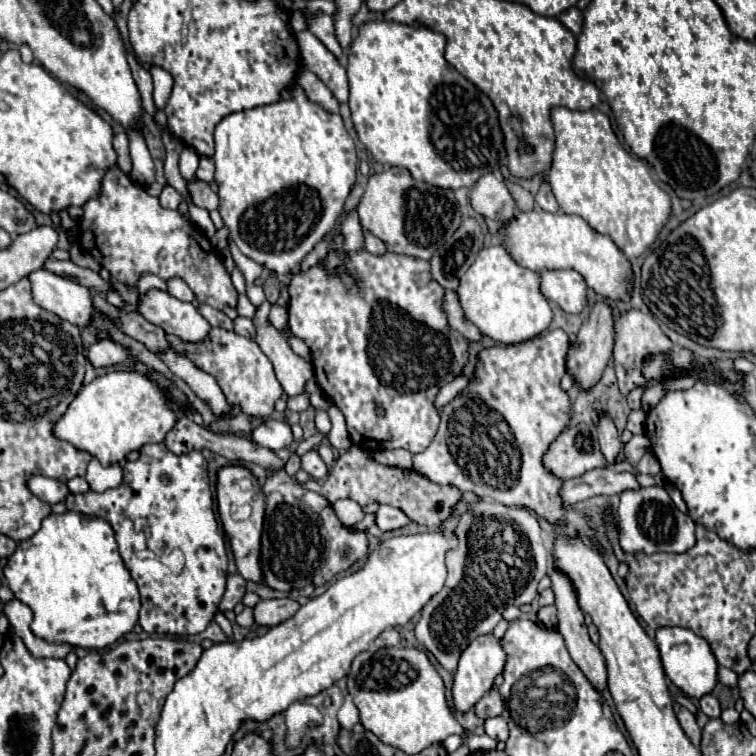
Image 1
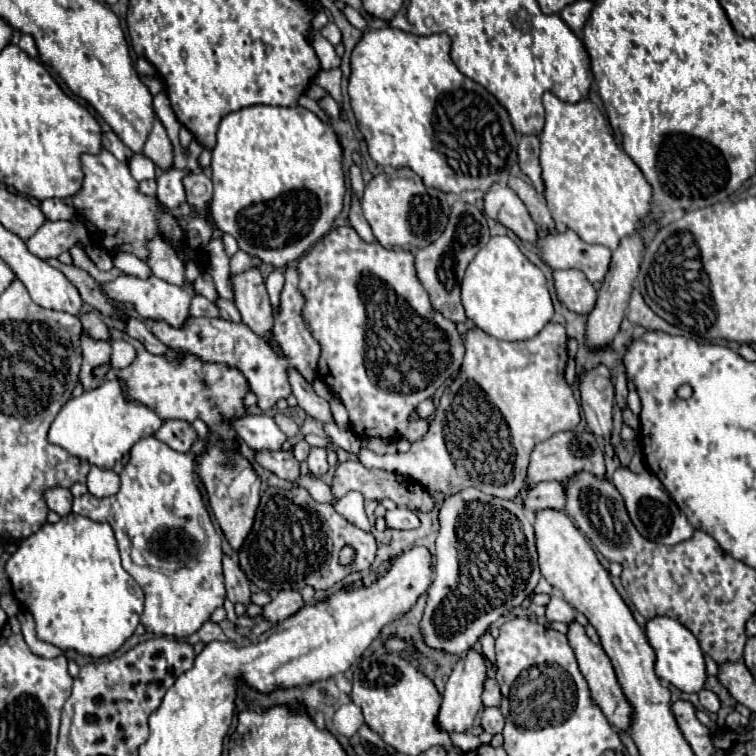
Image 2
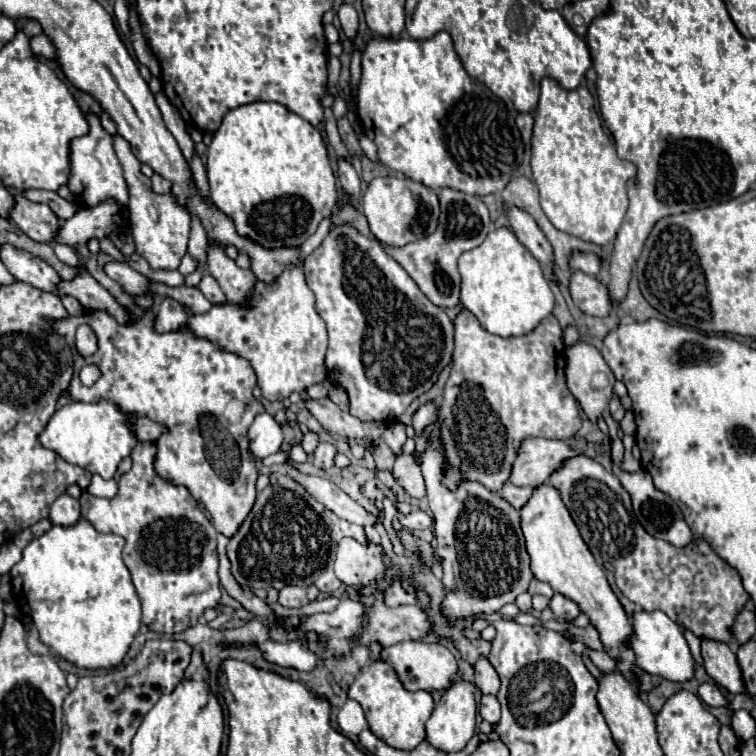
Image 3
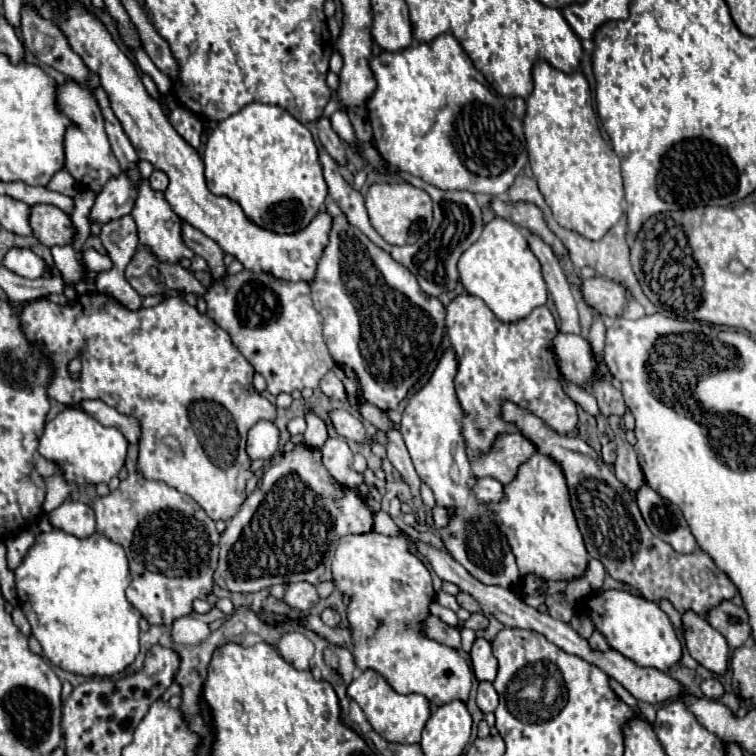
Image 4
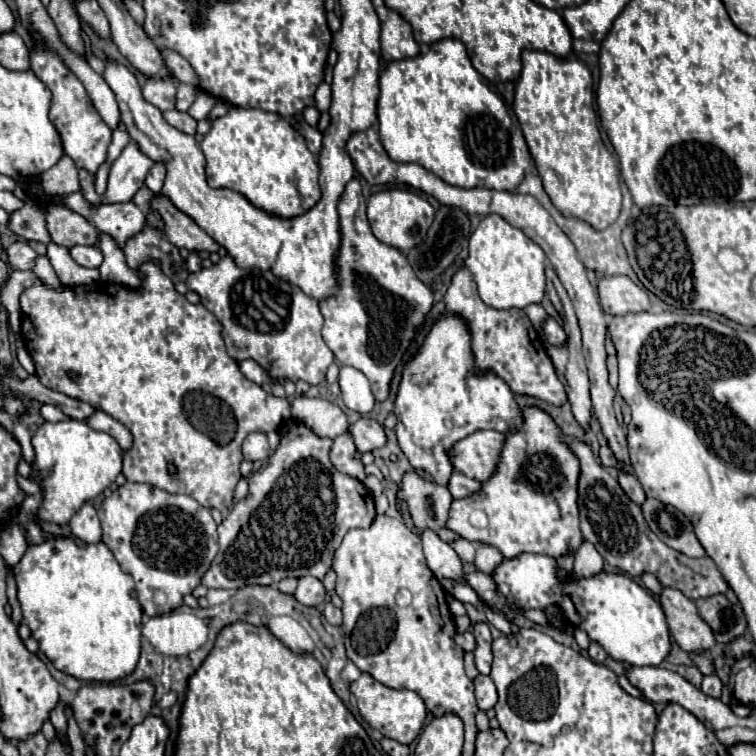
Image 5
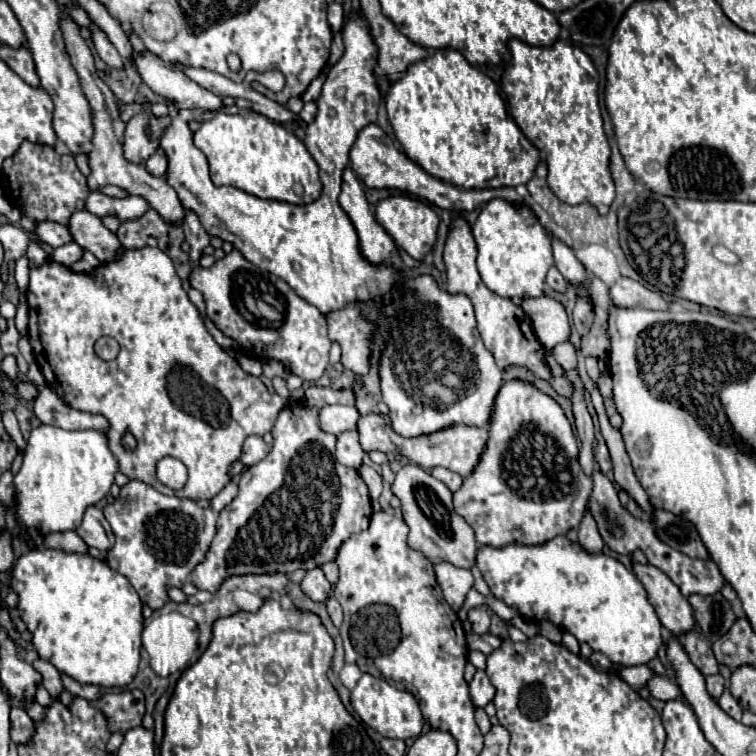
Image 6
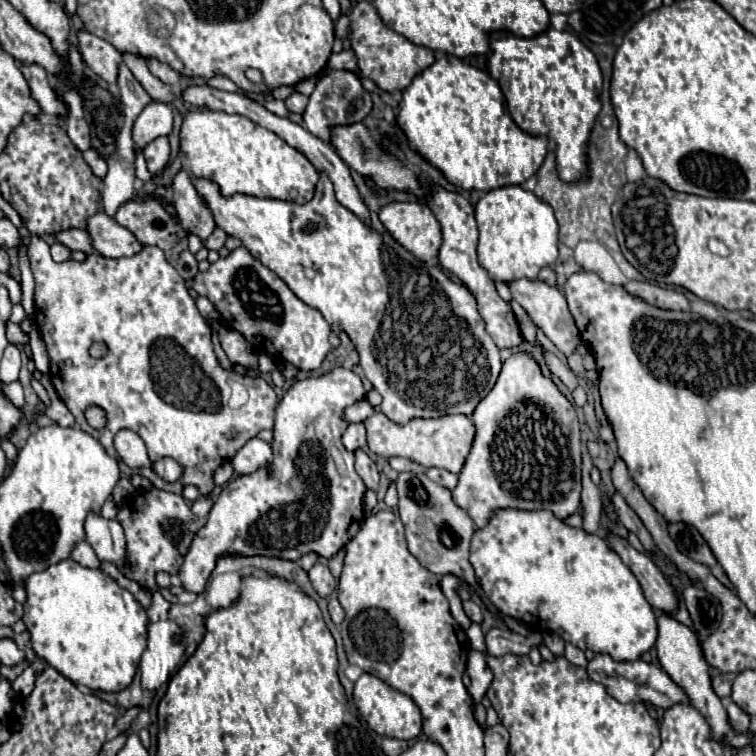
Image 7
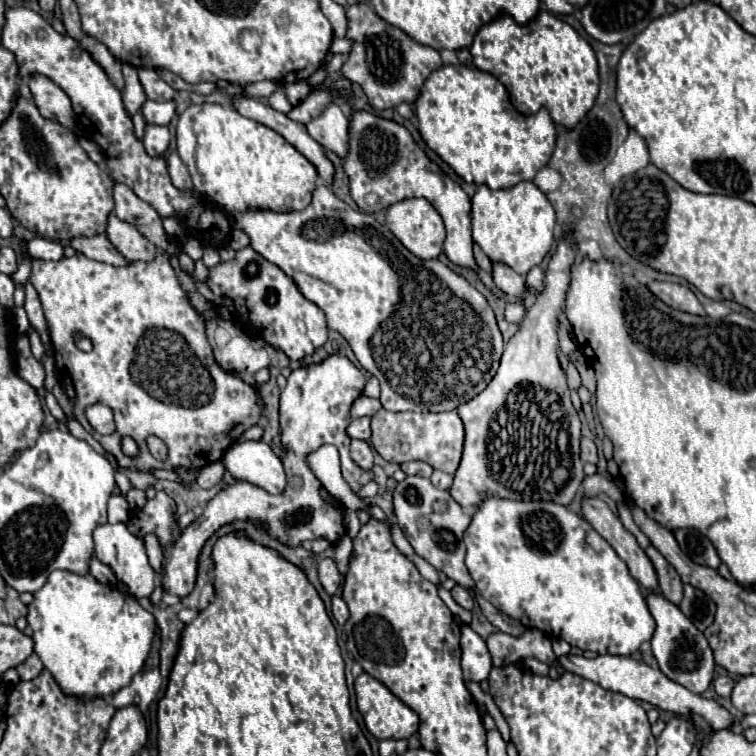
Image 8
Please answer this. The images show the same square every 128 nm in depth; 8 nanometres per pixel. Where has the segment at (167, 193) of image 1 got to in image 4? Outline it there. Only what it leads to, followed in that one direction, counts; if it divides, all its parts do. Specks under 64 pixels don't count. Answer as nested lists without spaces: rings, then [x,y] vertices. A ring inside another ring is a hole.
[[[154,170],[148,180],[150,180],[150,186],[152,186],[154,190],[164,192],[164,190],[168,188],[168,176],[166,176],[164,172],[160,172],[160,170]]]

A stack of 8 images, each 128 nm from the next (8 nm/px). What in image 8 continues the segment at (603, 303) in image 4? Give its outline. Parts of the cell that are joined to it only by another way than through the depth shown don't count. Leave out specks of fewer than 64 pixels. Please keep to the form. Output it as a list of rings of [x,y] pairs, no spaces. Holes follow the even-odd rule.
[[[650,282],[648,290],[674,310],[704,316],[702,304],[694,296],[694,292],[690,288],[686,288],[686,286],[680,286],[680,284],[674,284],[674,282]]]

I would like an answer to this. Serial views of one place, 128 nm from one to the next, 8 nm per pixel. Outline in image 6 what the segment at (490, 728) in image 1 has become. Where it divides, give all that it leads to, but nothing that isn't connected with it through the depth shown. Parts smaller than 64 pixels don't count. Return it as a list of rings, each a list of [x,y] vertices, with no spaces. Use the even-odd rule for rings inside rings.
[[[476,670],[472,682],[470,682],[470,696],[476,708],[484,708],[488,702],[492,702],[492,696],[496,694],[496,688],[488,680],[484,670]]]

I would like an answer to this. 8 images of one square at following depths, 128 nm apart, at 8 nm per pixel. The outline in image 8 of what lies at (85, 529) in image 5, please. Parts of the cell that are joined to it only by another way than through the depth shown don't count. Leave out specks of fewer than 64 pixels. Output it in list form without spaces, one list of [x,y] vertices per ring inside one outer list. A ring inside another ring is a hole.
[[[102,524],[94,530],[94,556],[112,568],[112,572],[116,574],[118,580],[122,580],[124,584],[128,584],[130,594],[134,598],[142,598],[142,596],[150,596],[154,590],[154,570],[148,564],[148,556],[146,556],[146,548],[144,542],[136,536],[132,536],[126,528],[126,524]]]

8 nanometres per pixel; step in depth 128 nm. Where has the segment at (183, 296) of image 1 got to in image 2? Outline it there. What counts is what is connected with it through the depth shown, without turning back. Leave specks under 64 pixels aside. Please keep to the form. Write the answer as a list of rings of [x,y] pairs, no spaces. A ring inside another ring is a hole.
[[[154,238],[150,244],[150,258],[148,258],[148,266],[152,270],[152,274],[160,280],[166,280],[168,284],[176,284],[180,288],[184,288],[184,264],[182,260],[178,260],[174,248],[162,240],[162,238]]]

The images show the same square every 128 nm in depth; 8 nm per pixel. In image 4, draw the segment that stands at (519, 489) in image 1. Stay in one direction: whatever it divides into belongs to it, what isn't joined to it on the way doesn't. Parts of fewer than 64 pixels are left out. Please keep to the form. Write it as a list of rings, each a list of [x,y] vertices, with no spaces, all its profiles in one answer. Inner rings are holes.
[[[462,294],[454,298],[446,308],[446,332],[452,344],[452,350],[458,358],[458,372],[456,372],[454,384],[456,384],[456,396],[464,412],[466,450],[476,448],[478,454],[484,454],[488,452],[488,448],[492,448],[492,440],[496,440],[496,436],[502,436],[504,432],[516,434],[516,428],[512,428],[508,420],[500,420],[500,404],[504,400],[512,400],[514,404],[520,404],[520,408],[528,408],[532,414],[538,414],[540,420],[544,420],[544,424],[548,424],[548,428],[552,428],[554,432],[568,434],[576,428],[578,406],[562,388],[562,374],[554,354],[554,344],[552,344],[554,336],[558,334],[558,328],[546,306],[536,308],[524,320],[518,320],[514,324],[502,324],[480,298]]]

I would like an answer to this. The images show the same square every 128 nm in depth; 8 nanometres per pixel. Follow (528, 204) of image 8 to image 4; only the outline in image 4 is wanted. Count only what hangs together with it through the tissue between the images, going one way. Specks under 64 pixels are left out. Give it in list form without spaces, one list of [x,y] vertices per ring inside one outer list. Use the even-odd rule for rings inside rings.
[[[494,218],[484,226],[482,236],[460,256],[458,272],[466,294],[482,298],[504,324],[524,320],[534,308],[544,306],[548,298],[538,258],[528,248],[522,230],[504,218]]]

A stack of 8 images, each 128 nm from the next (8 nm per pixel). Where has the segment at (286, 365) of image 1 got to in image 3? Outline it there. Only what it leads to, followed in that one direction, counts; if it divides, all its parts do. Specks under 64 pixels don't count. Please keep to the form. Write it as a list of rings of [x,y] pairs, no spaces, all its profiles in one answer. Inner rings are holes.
[[[210,246],[208,248],[208,268],[210,274],[218,280],[220,288],[224,290],[230,304],[246,304],[248,296],[252,296],[252,288],[256,286],[258,278],[252,270],[242,270],[230,260],[222,248]],[[304,390],[302,400],[306,402],[308,412],[332,434],[344,436],[348,440],[362,440],[362,438],[380,438],[384,432],[384,426],[378,422],[362,422],[348,412],[342,412],[330,398],[312,400],[308,392]]]

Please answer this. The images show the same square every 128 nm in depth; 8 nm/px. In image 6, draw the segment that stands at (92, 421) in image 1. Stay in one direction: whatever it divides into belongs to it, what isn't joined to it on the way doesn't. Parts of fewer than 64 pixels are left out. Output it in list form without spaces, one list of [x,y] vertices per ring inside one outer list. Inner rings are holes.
[[[38,426],[32,430],[28,444],[26,444],[26,454],[20,472],[14,476],[14,486],[18,494],[18,506],[16,506],[16,516],[18,520],[28,528],[24,534],[26,540],[34,540],[32,548],[42,546],[42,534],[46,532],[64,532],[64,530],[76,530],[82,514],[88,506],[96,504],[102,500],[114,482],[114,474],[118,472],[118,460],[108,448],[108,438],[102,432],[96,430],[62,430],[56,426]]]

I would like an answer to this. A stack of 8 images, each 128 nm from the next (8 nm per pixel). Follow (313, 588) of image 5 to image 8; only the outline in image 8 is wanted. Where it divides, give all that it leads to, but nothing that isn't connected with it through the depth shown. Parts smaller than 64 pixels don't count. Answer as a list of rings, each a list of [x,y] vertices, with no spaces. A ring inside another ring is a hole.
[[[330,558],[320,560],[320,564],[318,564],[318,580],[320,580],[320,584],[324,586],[324,590],[326,590],[330,596],[336,594],[336,590],[338,590],[338,586],[340,586],[340,574],[338,574],[338,570],[336,570],[334,560],[330,560]]]

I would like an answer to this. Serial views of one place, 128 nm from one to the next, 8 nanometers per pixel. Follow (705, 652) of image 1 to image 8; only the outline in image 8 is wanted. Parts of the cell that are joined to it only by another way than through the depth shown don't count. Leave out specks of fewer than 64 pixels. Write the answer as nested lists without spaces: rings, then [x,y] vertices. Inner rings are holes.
[[[486,498],[472,514],[472,522],[464,532],[464,542],[468,548],[466,566],[478,592],[526,628],[538,628],[546,636],[562,638],[580,650],[612,656],[630,656],[638,652],[640,644],[648,642],[656,630],[642,588],[632,580],[628,566],[584,518],[570,512],[566,506],[554,502]]]

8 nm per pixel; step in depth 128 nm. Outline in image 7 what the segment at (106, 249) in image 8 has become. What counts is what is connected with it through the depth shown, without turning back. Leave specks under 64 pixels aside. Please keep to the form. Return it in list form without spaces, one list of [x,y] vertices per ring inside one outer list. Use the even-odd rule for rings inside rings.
[[[80,228],[62,230],[62,232],[56,232],[54,238],[56,238],[56,242],[68,246],[70,250],[82,250],[86,254],[92,252],[92,242],[90,242],[90,236],[86,230],[80,230]]]

